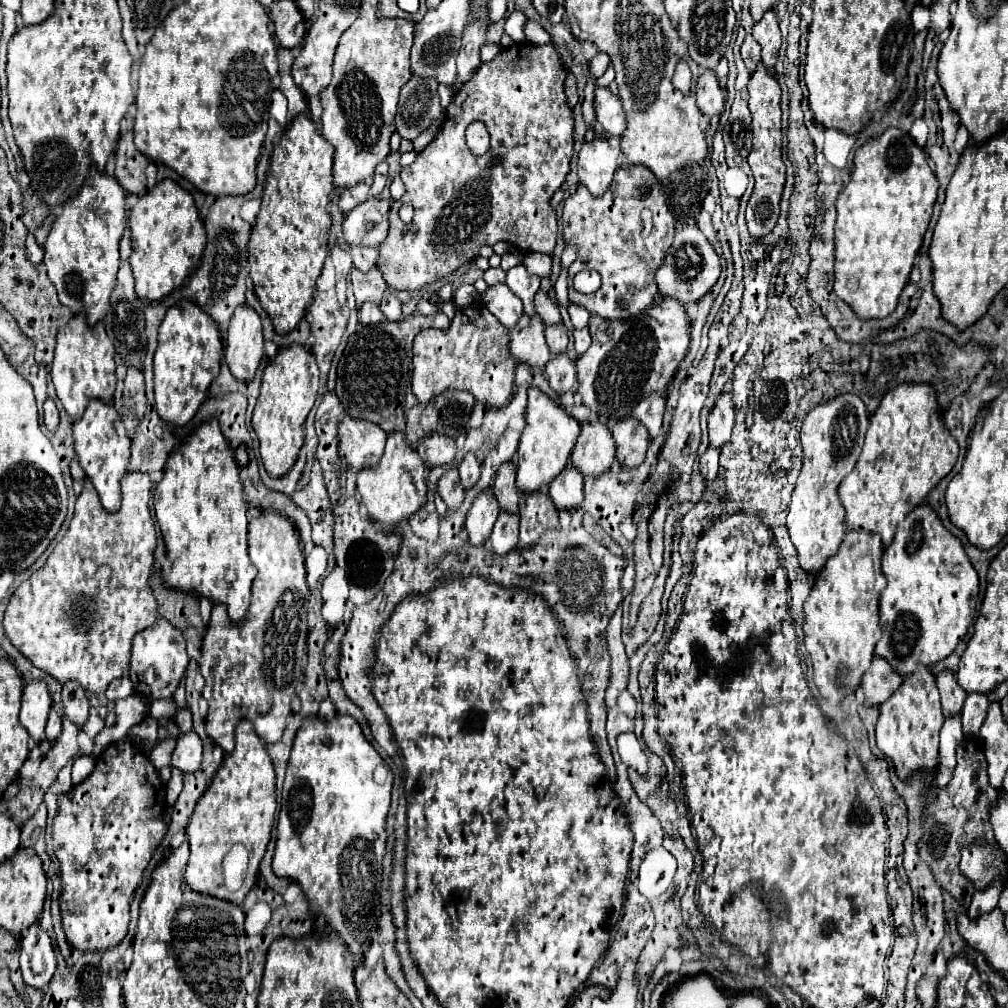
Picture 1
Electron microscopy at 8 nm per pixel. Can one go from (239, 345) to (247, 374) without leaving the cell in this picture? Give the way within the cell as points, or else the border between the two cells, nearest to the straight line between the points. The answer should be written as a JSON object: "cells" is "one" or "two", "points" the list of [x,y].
{"cells":"one","points":[[245,374]]}

